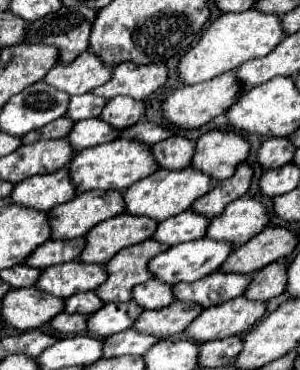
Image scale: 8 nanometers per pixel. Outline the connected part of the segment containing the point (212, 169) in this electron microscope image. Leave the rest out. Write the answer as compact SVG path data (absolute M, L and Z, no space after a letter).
M209 131L197 139L191 167L213 177L211 181L229 179L235 167L245 161L249 153L249 143L239 133Z

